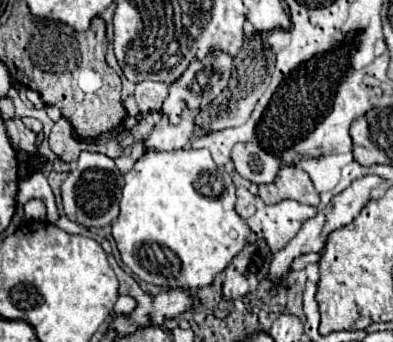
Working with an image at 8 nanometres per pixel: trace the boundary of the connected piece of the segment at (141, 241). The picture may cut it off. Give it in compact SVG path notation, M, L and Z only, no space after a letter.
M148 149L134 169L124 175L124 189L120 201L120 215L112 227L122 261L132 273L158 287L184 287L202 289L208 287L218 273L242 251L250 235L250 227L240 215L236 215L236 187L230 175L216 167L208 149L180 149L180 151L156 151Z

